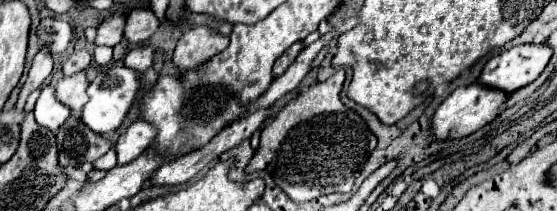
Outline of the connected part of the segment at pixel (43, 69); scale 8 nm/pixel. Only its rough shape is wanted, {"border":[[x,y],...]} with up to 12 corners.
{"border":[[38,52],[20,90],[16,112],[24,112],[26,98],[52,72],[52,56]]}

